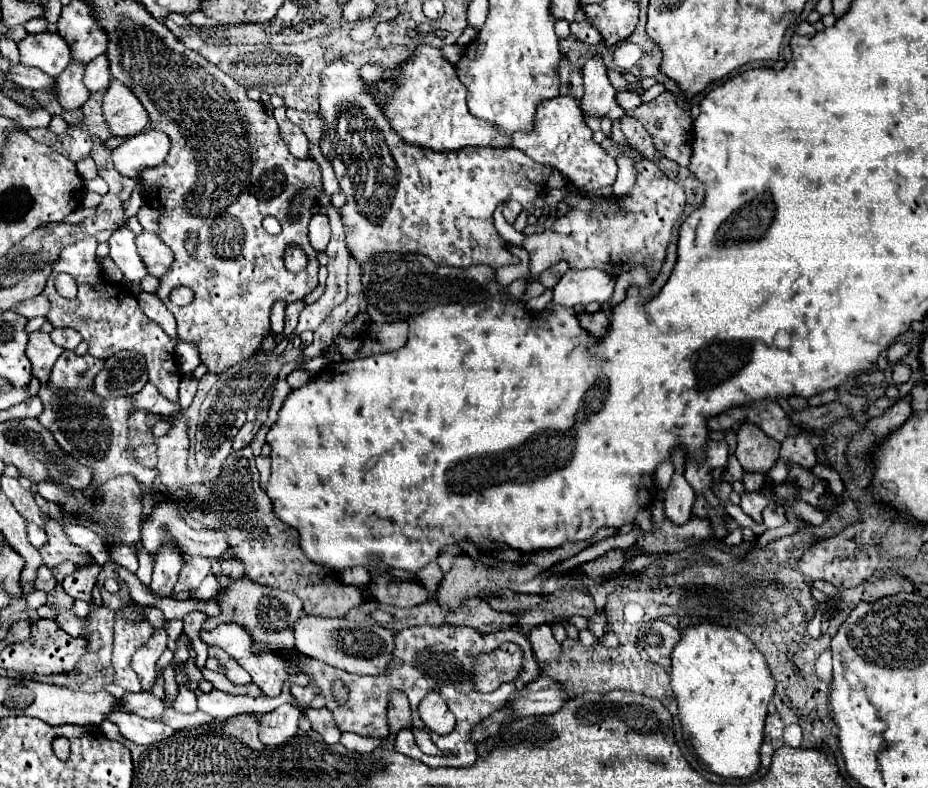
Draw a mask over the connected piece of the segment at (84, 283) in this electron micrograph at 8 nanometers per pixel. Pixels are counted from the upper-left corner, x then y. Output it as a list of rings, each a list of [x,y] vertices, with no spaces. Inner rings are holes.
[[[88,236],[62,250],[60,258],[54,264],[52,276],[48,276],[46,288],[42,292],[50,300],[50,312],[46,314],[46,320],[54,328],[76,330],[82,336],[82,340],[88,342],[88,354],[98,360],[106,360],[120,350],[134,350],[142,354],[150,368],[150,382],[166,400],[178,402],[178,384],[182,378],[182,372],[174,356],[178,342],[172,340],[156,322],[152,322],[140,310],[134,292],[130,292],[126,286],[110,288],[110,282],[104,278],[96,262],[96,246],[98,246],[96,238]],[[58,272],[68,272],[76,280],[78,294],[74,300],[64,300],[62,296],[58,296],[54,288],[54,276]]]

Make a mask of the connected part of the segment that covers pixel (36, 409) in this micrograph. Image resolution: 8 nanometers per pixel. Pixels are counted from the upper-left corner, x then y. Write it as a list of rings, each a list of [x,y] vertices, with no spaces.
[[[36,396],[36,398],[28,398],[22,406],[24,406],[24,410],[26,410],[24,416],[28,416],[28,418],[36,418],[36,416],[40,416],[40,412],[42,412],[42,404],[40,404],[40,398],[38,398],[38,396]]]

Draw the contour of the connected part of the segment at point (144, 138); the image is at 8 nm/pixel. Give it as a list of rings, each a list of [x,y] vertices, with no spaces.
[[[144,130],[112,150],[114,168],[128,178],[138,178],[144,168],[160,166],[168,156],[170,140],[162,132]]]

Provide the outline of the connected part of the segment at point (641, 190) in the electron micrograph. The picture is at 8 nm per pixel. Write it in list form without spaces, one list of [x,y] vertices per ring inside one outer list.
[[[612,138],[602,142],[608,156],[630,156],[636,168],[636,184],[626,196],[604,196],[600,200],[590,200],[584,196],[566,196],[568,212],[558,217],[554,224],[542,232],[532,234],[522,242],[522,248],[530,254],[530,272],[538,276],[546,268],[560,260],[566,260],[570,268],[598,268],[610,276],[620,276],[634,266],[646,266],[648,276],[654,280],[666,256],[666,246],[672,234],[676,218],[684,210],[684,190],[672,182],[654,162],[632,152],[630,146],[618,144]]]

